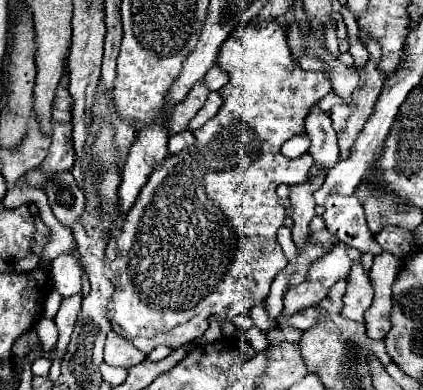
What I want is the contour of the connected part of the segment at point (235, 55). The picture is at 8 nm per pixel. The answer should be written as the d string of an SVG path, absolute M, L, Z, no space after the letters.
M277 21L253 23L247 29L233 31L231 37L221 45L217 65L229 73L229 81L219 89L219 95L223 99L223 105L221 105L219 113L213 119L209 119L201 129L193 131L195 143L191 147L187 147L187 149L183 149L183 151L179 151L175 155L169 155L163 161L163 165L157 165L153 169L151 177L147 179L147 185L143 185L135 205L129 209L129 213L125 217L125 223L121 227L121 233L117 237L117 257L115 257L115 261L111 261L111 271L115 275L115 279L113 279L115 293L113 293L111 303L109 303L109 321L111 321L113 331L117 331L127 341L131 341L143 353L151 353L157 345L169 345L173 349L179 349L181 345L187 345L187 343L195 341L197 337L201 337L207 331L211 317L233 319L233 317L237 317L241 313L251 311L253 305L259 305L259 303L263 303L267 299L273 279L287 265L287 257L285 257L283 249L277 243L277 229L285 221L285 207L279 203L277 187L283 185L283 183L285 185L295 185L295 183L305 181L307 175L309 175L309 169L313 165L309 153L305 153L305 155L301 155L297 159L283 157L281 155L281 145L285 141L289 141L293 135L307 135L307 131L303 129L303 121L305 121L305 117L307 117L307 113L311 109L311 103L317 103L321 97L325 97L331 91L331 81L329 81L329 77L325 73L305 73L303 69L299 69L291 61L291 51L287 49L287 37L283 37L281 25Z

